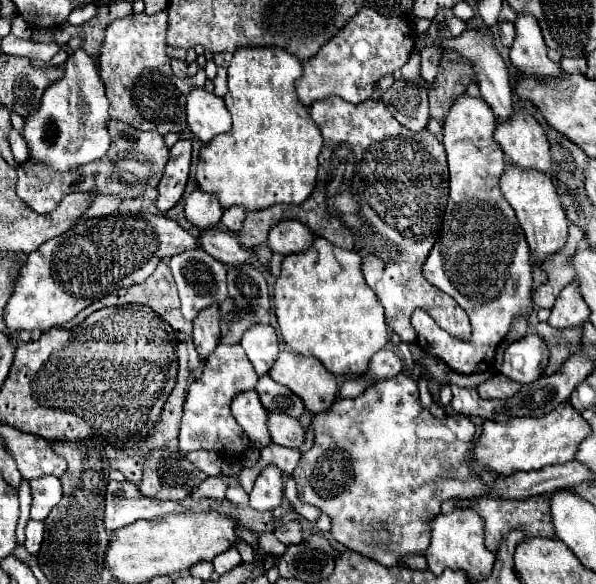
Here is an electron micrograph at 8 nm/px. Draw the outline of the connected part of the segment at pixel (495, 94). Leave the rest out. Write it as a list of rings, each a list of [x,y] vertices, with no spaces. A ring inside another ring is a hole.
[[[465,29],[459,37],[449,39],[447,47],[461,51],[473,63],[473,69],[475,69],[477,79],[479,79],[477,83],[479,83],[479,89],[481,89],[481,99],[485,99],[485,103],[493,109],[495,117],[499,121],[511,119],[513,117],[513,99],[511,99],[509,73],[507,73],[507,67],[505,67],[501,55],[497,53],[497,49],[495,49],[489,33],[485,29]]]

